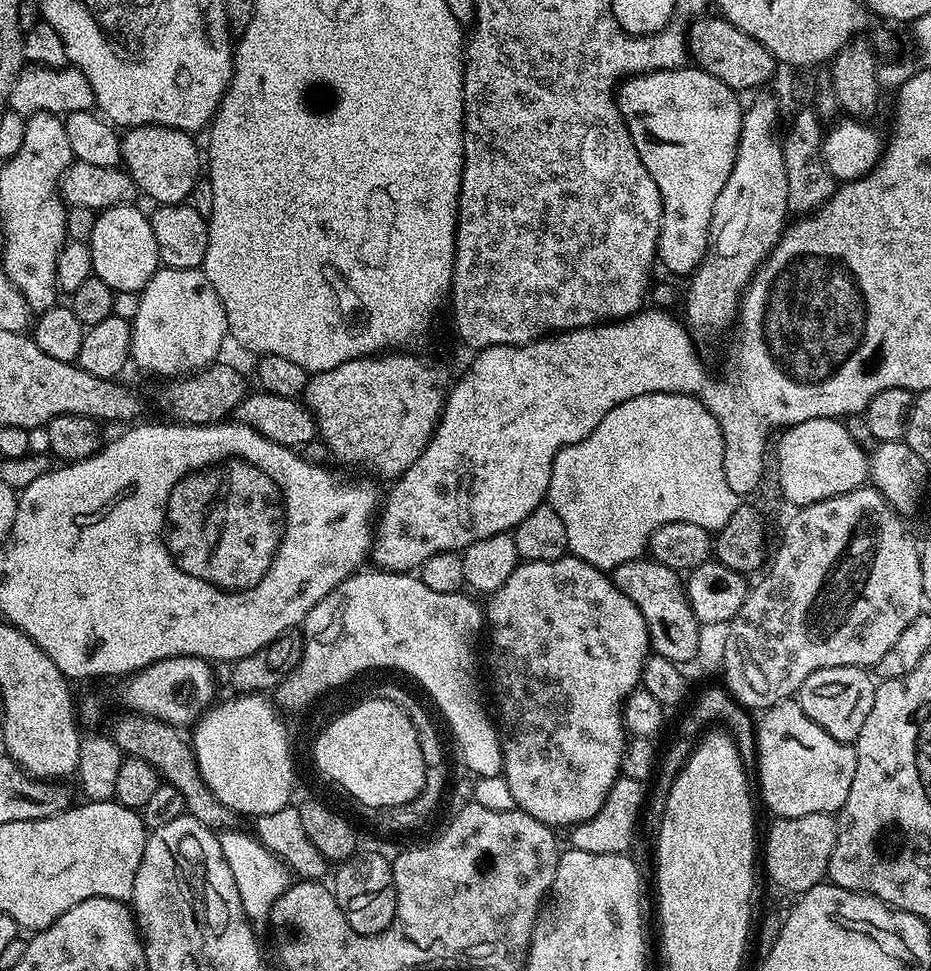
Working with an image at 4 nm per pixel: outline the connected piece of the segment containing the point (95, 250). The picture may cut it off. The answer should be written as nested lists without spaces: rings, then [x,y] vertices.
[[[130,204],[106,208],[97,215],[94,222],[94,234],[90,241],[92,270],[97,278],[106,282],[106,286],[110,286],[117,294],[143,292],[156,269],[161,267],[152,221],[138,209]]]

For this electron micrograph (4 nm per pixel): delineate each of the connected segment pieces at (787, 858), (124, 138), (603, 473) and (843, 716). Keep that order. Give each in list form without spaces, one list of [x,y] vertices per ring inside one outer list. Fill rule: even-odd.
[[[827,812],[802,814],[798,818],[781,816],[771,821],[768,837],[762,840],[762,868],[768,871],[771,883],[789,894],[803,894],[821,883],[828,875],[830,854],[836,845],[835,815]]]
[[[143,124],[127,129],[120,136],[120,158],[123,167],[134,178],[137,189],[157,205],[183,204],[202,176],[202,148],[195,144],[193,133],[161,124]]]
[[[644,394],[642,398],[630,398],[630,402],[622,402],[614,406],[594,426],[594,430],[582,442],[567,444],[562,448],[552,460],[552,473],[548,479],[547,504],[552,507],[554,514],[562,520],[562,526],[566,528],[566,542],[568,543],[568,552],[577,556],[580,560],[590,562],[590,566],[611,570],[625,564],[631,560],[639,560],[649,551],[650,541],[654,533],[659,528],[667,524],[676,522],[694,522],[694,526],[702,526],[709,530],[719,530],[726,522],[730,522],[732,515],[742,507],[742,498],[730,486],[726,486],[726,474],[722,470],[722,460],[724,458],[724,439],[722,430],[718,422],[710,414],[700,400],[692,396],[683,396],[682,394]]]
[[[826,666],[822,670],[814,670],[814,674],[810,674],[806,682],[802,682],[798,693],[798,703],[808,717],[818,722],[822,730],[826,730],[826,734],[830,734],[832,738],[838,738],[838,742],[843,744],[852,744],[862,730],[862,722],[866,722],[866,714],[870,714],[870,706],[874,706],[876,684],[868,677],[868,674],[870,674],[868,668],[858,666]]]

